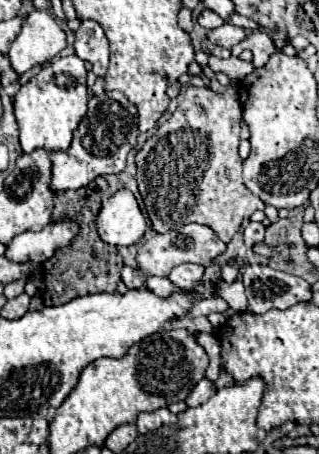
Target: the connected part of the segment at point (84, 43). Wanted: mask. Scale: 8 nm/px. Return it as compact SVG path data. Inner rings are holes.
M81 20L75 32L75 54L93 64L93 72L103 76L109 65L109 42L95 20Z

